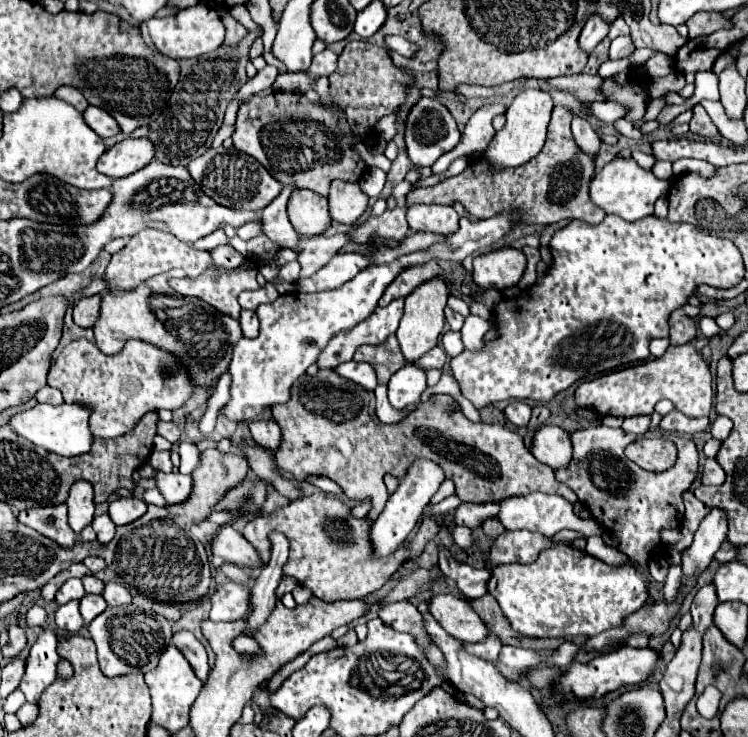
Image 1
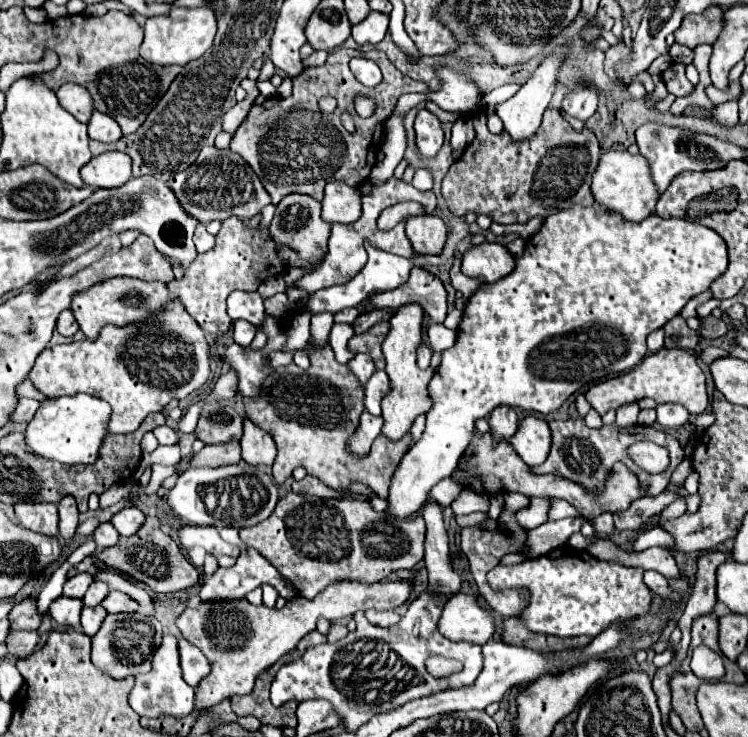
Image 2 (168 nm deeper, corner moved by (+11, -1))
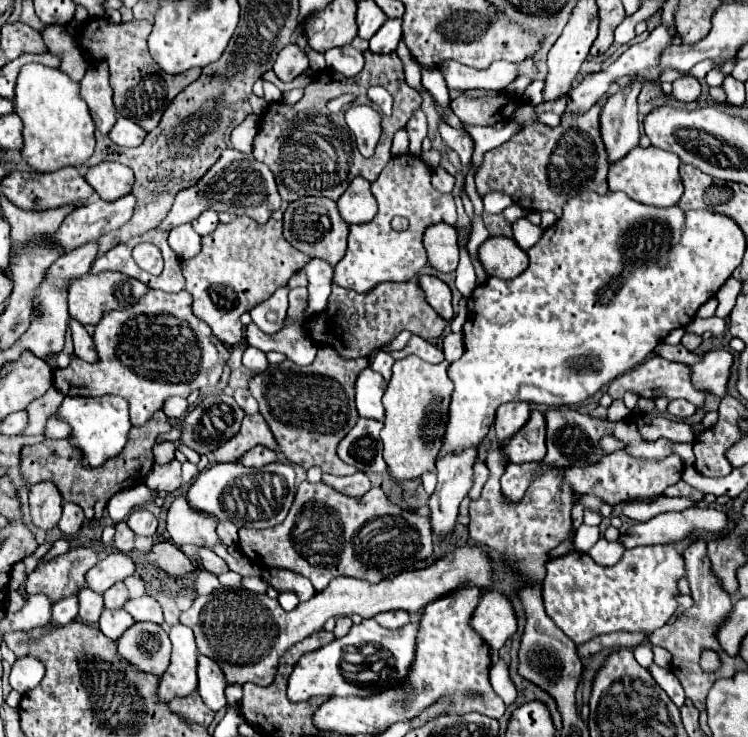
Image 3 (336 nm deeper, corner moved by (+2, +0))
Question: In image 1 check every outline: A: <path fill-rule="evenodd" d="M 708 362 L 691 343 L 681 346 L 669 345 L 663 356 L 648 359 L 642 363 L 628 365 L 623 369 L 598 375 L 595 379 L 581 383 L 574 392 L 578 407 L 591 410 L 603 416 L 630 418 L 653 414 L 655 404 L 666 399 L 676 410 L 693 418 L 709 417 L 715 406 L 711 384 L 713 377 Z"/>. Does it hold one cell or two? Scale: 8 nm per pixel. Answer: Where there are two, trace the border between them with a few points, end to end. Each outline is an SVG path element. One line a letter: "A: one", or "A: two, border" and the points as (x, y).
A: one

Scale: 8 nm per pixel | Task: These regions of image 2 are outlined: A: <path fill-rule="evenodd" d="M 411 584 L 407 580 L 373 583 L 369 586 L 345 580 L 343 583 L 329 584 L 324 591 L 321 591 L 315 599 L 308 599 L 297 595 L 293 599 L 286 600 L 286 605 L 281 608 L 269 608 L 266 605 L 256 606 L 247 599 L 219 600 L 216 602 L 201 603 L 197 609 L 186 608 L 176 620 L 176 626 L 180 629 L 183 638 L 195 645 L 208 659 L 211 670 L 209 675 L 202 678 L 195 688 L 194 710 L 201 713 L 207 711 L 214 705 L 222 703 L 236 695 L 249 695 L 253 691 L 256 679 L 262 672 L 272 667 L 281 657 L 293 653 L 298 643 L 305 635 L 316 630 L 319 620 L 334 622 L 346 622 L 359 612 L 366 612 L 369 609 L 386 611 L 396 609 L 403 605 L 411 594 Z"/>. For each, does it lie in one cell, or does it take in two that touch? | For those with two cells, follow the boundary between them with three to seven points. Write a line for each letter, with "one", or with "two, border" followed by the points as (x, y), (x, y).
A: one

